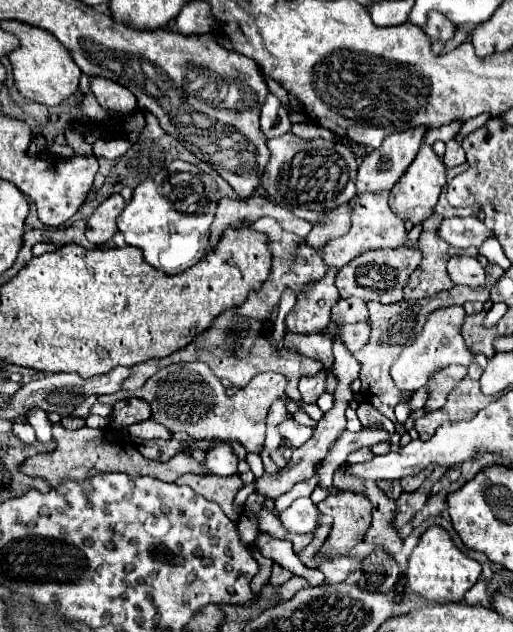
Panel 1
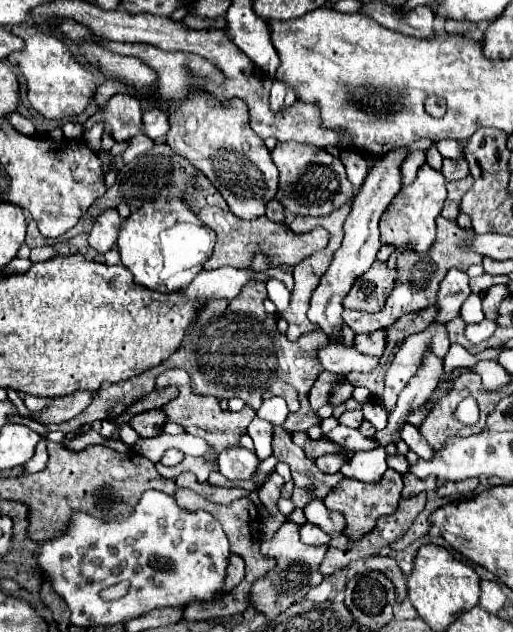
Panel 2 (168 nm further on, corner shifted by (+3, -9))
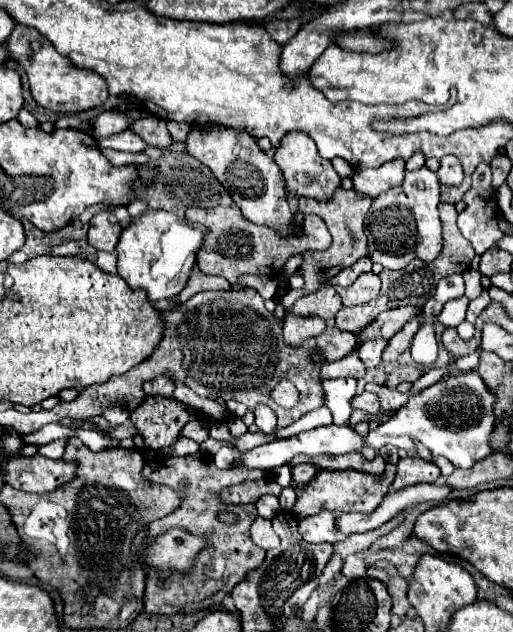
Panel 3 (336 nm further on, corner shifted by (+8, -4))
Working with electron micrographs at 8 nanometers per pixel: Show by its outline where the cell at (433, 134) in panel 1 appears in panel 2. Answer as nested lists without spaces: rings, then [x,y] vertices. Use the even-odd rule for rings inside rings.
[[[409,153],[405,157],[405,161],[401,163],[401,183],[403,185],[411,185],[415,181],[417,171],[421,167],[421,157],[425,159],[425,155],[421,155],[421,153]]]

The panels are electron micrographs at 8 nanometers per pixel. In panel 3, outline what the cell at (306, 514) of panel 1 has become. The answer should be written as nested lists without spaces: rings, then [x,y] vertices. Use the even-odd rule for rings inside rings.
[[[320,512],[314,516],[306,516],[298,522],[298,532],[304,542],[320,544],[320,542],[336,542],[336,512]]]

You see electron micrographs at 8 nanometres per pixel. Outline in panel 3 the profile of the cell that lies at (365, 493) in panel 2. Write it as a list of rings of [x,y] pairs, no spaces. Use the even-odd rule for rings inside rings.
[[[386,463],[384,476],[372,476],[366,472],[356,472],[356,470],[322,470],[316,480],[308,482],[304,490],[298,490],[298,500],[292,508],[292,514],[298,519],[306,516],[318,514],[322,510],[338,510],[338,512],[364,512],[370,514],[374,512],[384,496],[388,494],[388,488],[392,486],[395,478],[396,465]]]

